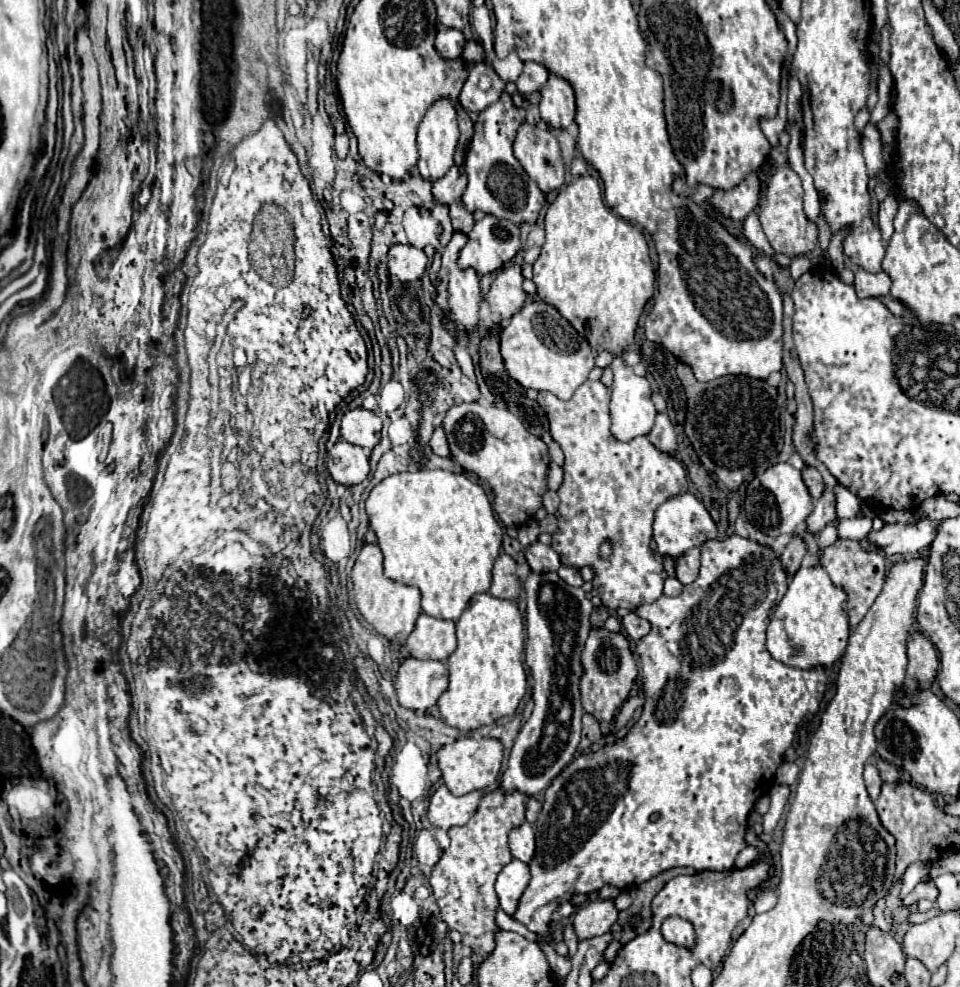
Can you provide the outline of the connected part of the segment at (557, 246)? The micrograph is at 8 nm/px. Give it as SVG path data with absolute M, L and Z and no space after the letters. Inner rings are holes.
M584 175L560 189L546 213L546 241L532 265L536 295L554 305L590 347L622 355L632 343L646 301L654 295L654 263L642 231L604 205L598 179Z

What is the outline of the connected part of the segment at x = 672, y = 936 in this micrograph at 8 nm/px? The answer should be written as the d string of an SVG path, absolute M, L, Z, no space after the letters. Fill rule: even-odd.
M668 917L662 923L662 935L666 941L676 943L680 947L694 947L694 941L696 941L694 927L680 917Z

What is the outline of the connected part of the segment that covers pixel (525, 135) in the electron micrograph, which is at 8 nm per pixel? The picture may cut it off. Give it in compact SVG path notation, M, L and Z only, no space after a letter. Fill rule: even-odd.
M524 123L514 141L514 157L522 163L524 171L542 193L550 193L564 183L564 161L560 145L548 129Z

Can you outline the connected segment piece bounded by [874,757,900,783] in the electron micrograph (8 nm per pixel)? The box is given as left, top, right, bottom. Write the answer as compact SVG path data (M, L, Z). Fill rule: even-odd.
M880 757L874 761L876 763L876 767L878 767L878 771L880 771L880 777L882 777L882 781L886 781L886 783L896 783L898 781L898 769L894 767L894 765L890 765L888 761L882 761Z

